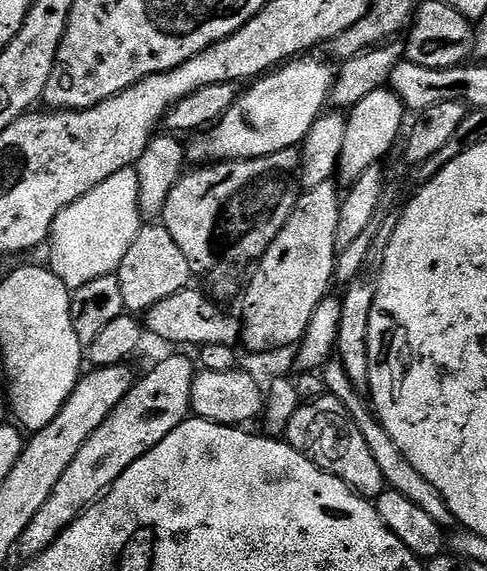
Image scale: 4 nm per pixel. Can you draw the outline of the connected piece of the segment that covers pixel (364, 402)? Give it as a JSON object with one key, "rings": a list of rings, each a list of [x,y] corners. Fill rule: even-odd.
{"rings":[[[339,359],[330,360],[325,365],[323,369],[323,380],[326,390],[347,407],[348,413],[355,420],[355,425],[362,432],[363,439],[366,440],[367,447],[370,448],[371,455],[375,458],[375,463],[378,464],[380,471],[383,473],[386,486],[399,491],[401,495],[406,495],[407,499],[415,503],[417,507],[422,508],[431,519],[435,519],[435,523],[439,523],[446,531],[454,530],[457,524],[450,509],[446,505],[446,501],[423,479],[419,471],[415,471],[415,467],[412,467],[411,463],[408,463],[406,457],[399,451],[399,447],[395,445],[395,441],[387,435],[386,429],[378,421],[370,402],[351,383],[350,377],[347,375],[346,369]]]}

